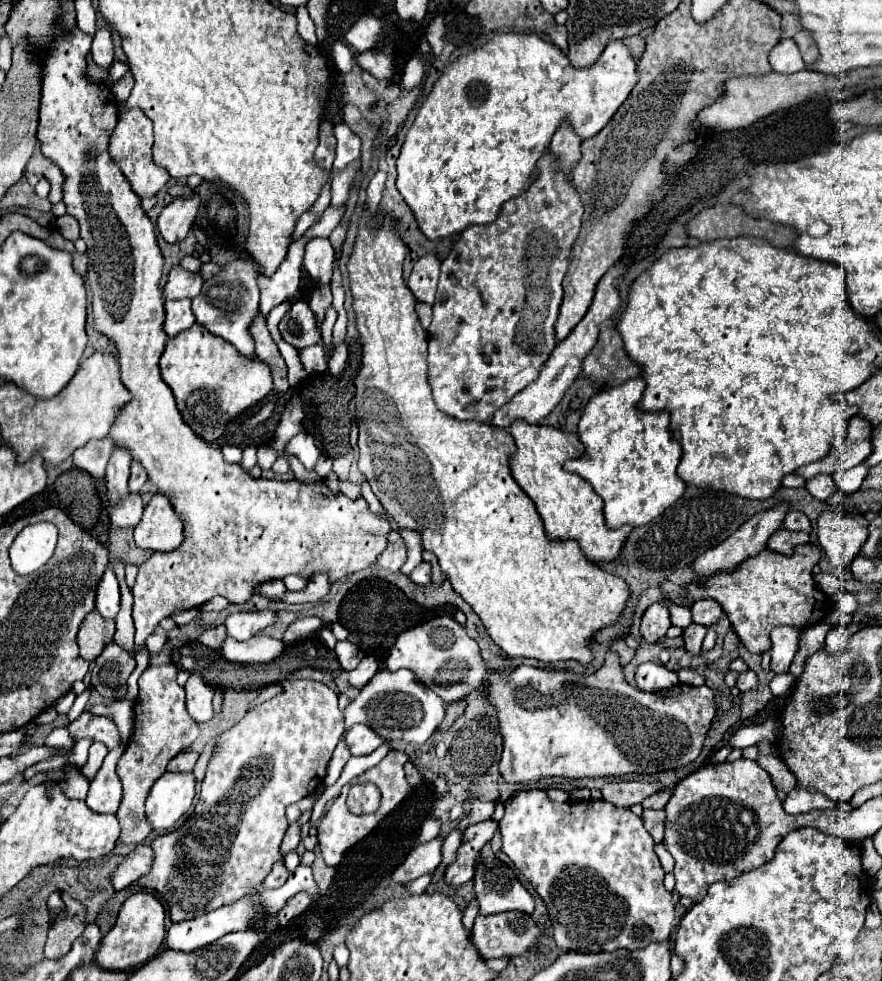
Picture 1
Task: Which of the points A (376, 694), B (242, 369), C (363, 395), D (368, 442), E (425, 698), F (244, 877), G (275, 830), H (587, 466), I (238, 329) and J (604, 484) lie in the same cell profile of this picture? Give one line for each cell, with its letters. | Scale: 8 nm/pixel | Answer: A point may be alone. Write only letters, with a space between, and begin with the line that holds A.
A E
B
C D
F G
H J
I

